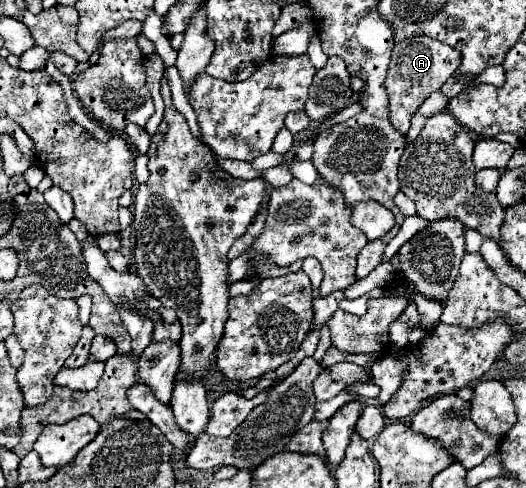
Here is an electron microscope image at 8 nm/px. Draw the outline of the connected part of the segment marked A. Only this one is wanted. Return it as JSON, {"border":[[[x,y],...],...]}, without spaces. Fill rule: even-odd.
{"border":[[[420,36],[420,38],[408,38],[408,42],[400,42],[392,50],[392,60],[386,76],[386,90],[390,96],[388,116],[392,126],[406,136],[410,130],[410,120],[414,112],[420,108],[420,104],[458,70],[462,60],[462,54],[458,50],[452,50],[448,44],[442,44],[434,38]]]}

